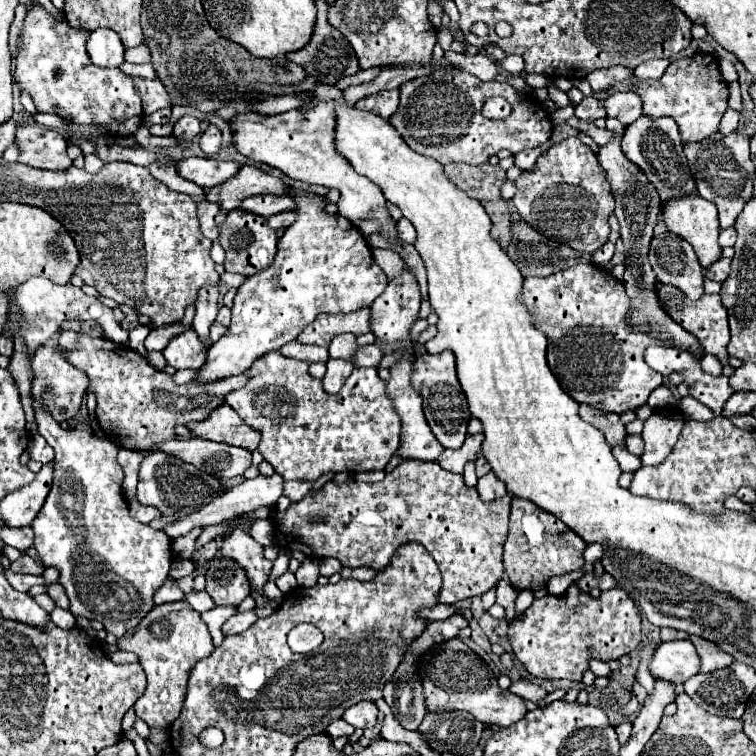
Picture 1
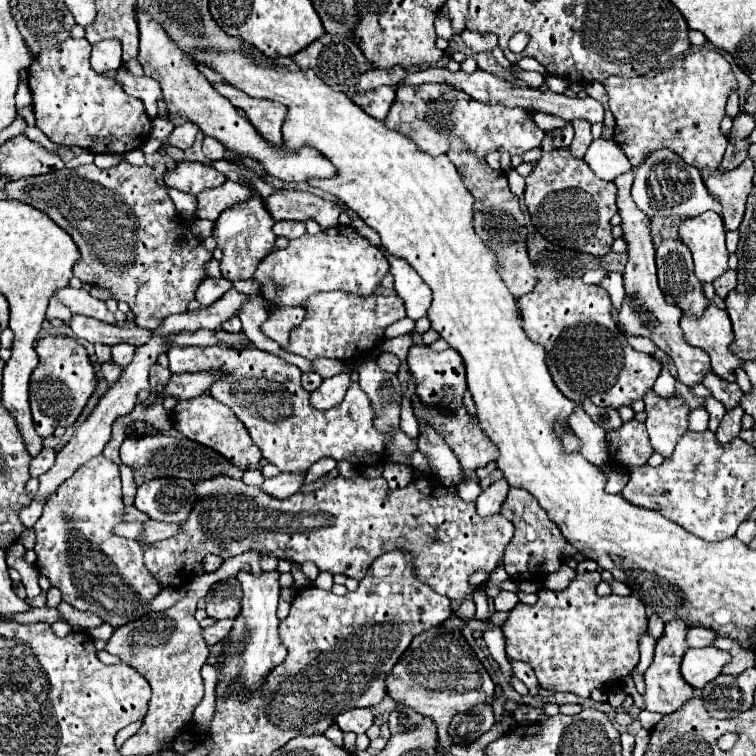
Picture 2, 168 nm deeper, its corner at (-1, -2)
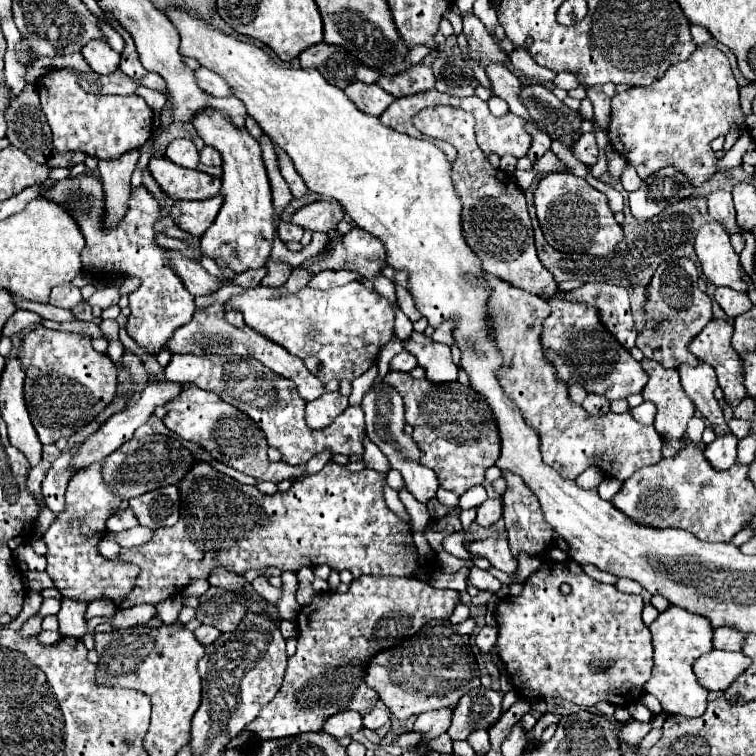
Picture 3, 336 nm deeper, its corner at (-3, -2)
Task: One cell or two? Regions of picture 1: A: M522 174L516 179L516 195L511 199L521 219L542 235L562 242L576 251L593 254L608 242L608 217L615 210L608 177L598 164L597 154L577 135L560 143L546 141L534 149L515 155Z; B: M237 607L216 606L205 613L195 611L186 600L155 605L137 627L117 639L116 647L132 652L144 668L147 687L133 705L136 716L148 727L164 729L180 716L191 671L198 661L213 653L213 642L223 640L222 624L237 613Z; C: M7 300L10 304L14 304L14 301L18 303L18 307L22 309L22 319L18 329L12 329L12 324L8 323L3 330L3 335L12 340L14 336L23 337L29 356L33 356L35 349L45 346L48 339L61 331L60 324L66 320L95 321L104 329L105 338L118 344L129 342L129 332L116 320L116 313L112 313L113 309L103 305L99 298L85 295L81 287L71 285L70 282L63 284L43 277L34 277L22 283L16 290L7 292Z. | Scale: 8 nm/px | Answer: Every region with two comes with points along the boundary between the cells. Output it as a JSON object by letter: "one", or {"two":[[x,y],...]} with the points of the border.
{"A":{"two":[[553,144],[535,160],[535,163],[528,170],[522,172]]},"B":{"two":[[201,613],[199,616],[207,627],[213,641]]},"C":"one"}

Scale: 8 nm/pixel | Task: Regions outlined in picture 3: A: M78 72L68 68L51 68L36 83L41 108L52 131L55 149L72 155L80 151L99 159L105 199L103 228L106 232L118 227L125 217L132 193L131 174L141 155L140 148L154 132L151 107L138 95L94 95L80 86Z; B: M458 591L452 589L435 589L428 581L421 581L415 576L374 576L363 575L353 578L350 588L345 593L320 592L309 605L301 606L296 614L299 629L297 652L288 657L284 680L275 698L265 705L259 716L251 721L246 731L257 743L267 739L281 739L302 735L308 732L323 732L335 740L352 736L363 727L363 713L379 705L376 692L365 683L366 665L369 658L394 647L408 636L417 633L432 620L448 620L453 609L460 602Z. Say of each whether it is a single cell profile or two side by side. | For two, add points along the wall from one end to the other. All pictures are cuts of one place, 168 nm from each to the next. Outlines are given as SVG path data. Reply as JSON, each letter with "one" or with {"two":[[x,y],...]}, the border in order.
{"A":{"two":[[139,149],[133,148],[128,150],[117,158],[99,160]]},"B":{"two":[[362,713],[354,709],[335,712],[322,725],[322,731]]}}

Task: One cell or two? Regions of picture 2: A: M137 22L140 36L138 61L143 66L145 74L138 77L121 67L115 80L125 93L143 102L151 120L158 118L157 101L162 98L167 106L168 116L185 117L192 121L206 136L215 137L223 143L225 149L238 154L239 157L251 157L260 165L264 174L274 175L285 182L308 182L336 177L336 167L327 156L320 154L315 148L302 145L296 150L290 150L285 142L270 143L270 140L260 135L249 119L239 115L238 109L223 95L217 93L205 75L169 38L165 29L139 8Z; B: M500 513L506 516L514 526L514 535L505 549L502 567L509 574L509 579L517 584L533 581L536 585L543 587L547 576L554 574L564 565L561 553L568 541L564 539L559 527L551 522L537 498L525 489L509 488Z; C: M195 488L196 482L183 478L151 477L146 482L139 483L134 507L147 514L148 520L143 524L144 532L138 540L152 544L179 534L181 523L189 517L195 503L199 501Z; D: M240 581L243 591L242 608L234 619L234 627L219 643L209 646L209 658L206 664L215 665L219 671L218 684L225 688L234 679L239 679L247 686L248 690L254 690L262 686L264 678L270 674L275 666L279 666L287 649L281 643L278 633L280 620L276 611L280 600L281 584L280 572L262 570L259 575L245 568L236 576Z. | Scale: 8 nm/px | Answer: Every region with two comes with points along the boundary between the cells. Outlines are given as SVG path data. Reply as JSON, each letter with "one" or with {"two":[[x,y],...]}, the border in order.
{"A":{"two":[[144,75],[150,76],[158,83],[162,97]]},"B":"one","C":{"two":[[148,518],[164,521],[180,524]]},"D":"one"}

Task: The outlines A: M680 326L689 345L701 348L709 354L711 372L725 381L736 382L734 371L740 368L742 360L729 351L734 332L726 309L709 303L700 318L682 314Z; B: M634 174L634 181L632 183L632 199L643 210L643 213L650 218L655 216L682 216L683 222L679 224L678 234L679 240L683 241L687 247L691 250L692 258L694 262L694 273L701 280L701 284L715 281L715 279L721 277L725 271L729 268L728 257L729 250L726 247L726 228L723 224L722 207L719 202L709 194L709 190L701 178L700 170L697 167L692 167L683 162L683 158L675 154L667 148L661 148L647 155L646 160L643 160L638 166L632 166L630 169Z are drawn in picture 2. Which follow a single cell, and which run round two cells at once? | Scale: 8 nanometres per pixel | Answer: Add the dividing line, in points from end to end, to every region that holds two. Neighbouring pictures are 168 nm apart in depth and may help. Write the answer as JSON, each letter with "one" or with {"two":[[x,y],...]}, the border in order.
{"A":"one","B":{"two":[[719,214],[713,210],[705,210],[700,214],[684,218]]}}

